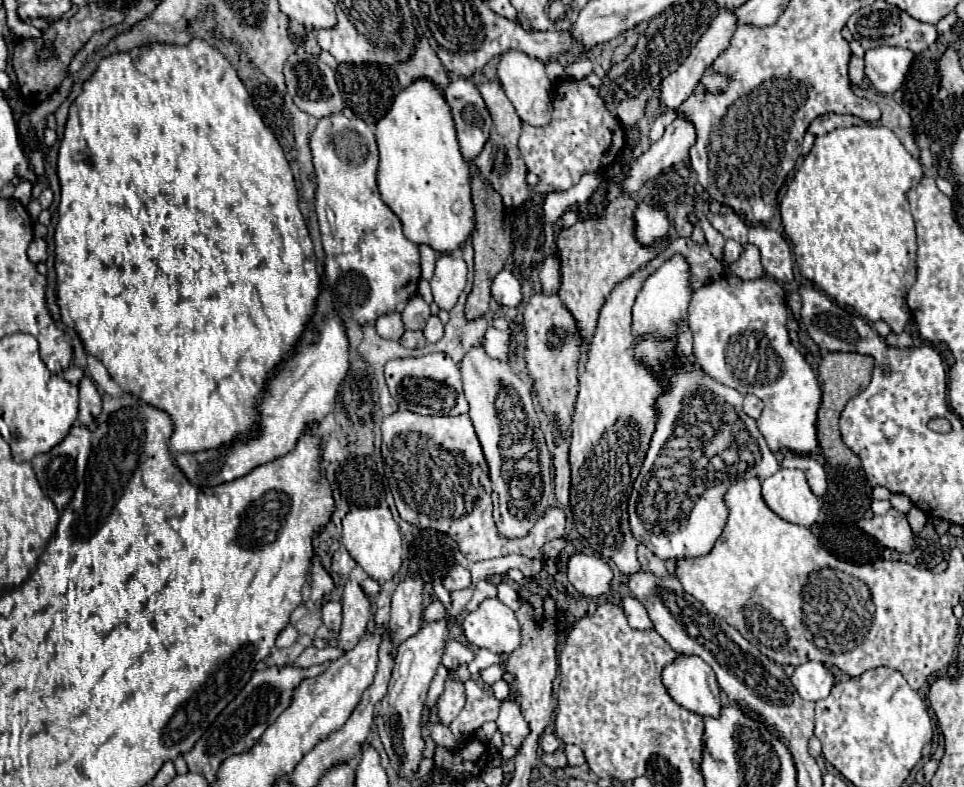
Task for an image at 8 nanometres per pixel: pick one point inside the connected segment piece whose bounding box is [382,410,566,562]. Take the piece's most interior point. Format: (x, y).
(436, 470)

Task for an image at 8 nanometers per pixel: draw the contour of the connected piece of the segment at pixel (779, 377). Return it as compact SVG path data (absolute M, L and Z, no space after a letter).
M724 276L720 280L714 280L692 294L688 306L688 326L694 334L694 354L702 370L714 380L738 390L740 394L754 394L764 402L762 416L756 420L756 424L774 454L782 448L798 454L810 454L818 450L816 422L822 402L822 390L810 364L790 342L786 330L784 290L778 282L766 276L752 282L740 280L736 276Z

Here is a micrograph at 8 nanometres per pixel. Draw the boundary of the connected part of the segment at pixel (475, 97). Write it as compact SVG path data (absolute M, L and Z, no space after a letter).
M454 76L444 90L444 98L452 110L456 136L466 162L472 162L488 140L492 118L478 92L478 88L466 80Z

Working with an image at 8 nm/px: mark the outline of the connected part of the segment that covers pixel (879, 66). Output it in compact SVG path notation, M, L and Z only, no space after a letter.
M880 46L874 50L866 50L866 76L880 94L892 94L902 88L912 58L912 50L906 48Z

